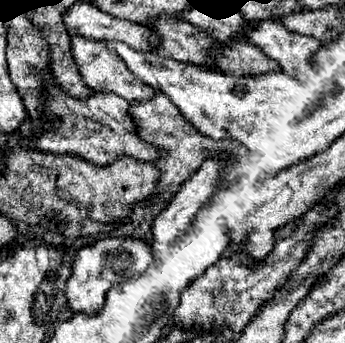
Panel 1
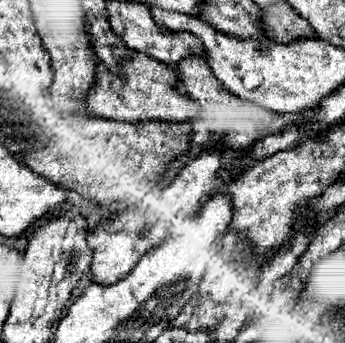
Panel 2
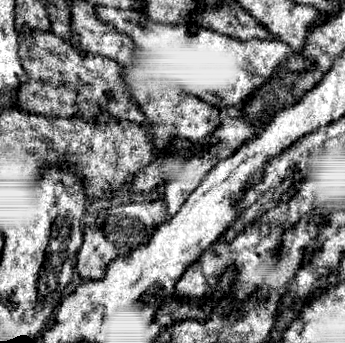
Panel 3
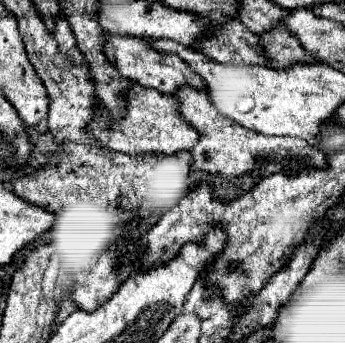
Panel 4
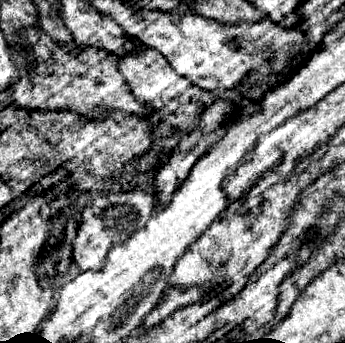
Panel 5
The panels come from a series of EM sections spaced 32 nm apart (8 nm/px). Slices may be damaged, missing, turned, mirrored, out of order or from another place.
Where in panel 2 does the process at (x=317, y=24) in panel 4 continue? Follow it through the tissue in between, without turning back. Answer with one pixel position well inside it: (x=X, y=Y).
(x=335, y=20)

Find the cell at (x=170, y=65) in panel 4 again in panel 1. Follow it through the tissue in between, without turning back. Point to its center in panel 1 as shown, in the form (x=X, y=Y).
(x=101, y=70)

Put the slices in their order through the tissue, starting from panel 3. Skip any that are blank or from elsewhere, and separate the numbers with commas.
3, 5, 1, 2, 4

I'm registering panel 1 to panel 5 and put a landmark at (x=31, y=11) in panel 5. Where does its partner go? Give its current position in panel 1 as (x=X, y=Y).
(x=38, y=49)

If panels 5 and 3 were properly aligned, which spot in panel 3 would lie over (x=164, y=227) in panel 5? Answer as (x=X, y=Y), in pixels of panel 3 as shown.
(x=167, y=243)

